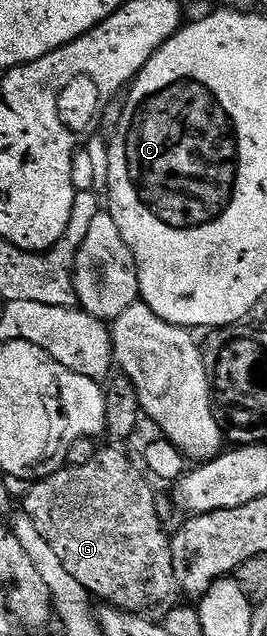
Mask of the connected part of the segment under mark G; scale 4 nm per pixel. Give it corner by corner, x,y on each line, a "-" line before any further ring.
100,449
89,461
84,461
81,465
71,465
59,469
57,473
52,473
49,477
39,478
22,497
22,503
24,503
22,512
32,518
34,527
38,527
42,539
46,539
46,543
50,543
50,548
54,551
54,555
58,555
62,567
66,567
66,571
70,571
70,575
74,575
74,579
78,579
78,583
82,583
82,587
86,587
86,591
91,593
93,598
100,600
101,597
104,603
109,606
141,615
147,614
149,612
147,609
156,609
159,605
164,604
164,606
167,606
173,600
173,598
171,599
172,592
177,592
178,589
176,576
174,575
172,543
169,530
164,529
158,519
157,490
148,486
149,478
142,472
141,466
137,462
136,466
120,449

